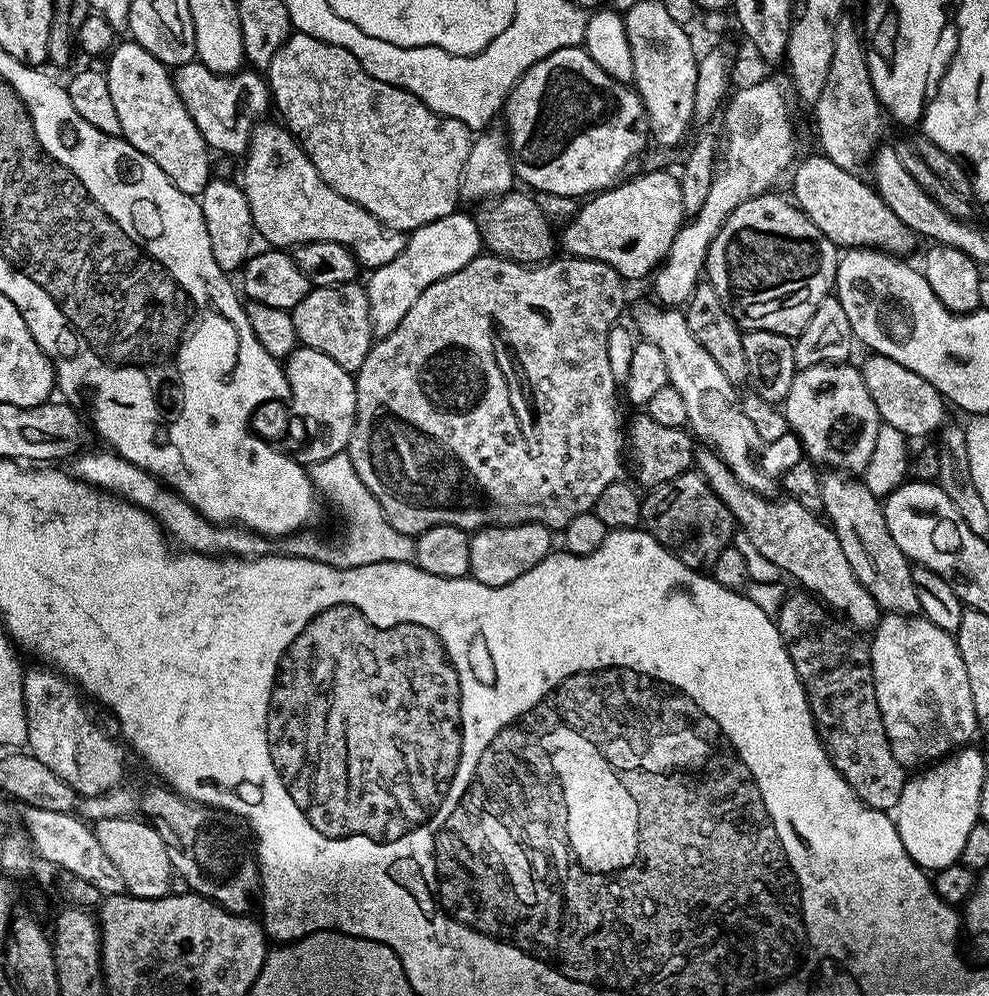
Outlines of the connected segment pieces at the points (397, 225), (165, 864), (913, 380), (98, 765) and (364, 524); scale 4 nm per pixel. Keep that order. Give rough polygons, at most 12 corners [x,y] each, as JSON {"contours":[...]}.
{"contours":[[[297,31],[266,79],[320,177],[405,234],[457,211],[465,124]],[[102,818],[94,831],[127,895],[173,891],[173,853],[147,820]],[[875,354],[860,369],[883,423],[912,440],[943,427],[930,382]],[[24,672],[27,751],[77,797],[123,781],[125,745],[67,676]],[[347,451],[311,465],[344,523],[340,544],[287,537],[335,568],[413,563],[416,537],[390,526]]]}

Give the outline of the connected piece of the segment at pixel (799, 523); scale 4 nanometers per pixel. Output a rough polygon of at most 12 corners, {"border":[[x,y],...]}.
{"border":[[711,450],[694,464],[763,557],[851,627],[882,610],[831,524],[742,486]]}

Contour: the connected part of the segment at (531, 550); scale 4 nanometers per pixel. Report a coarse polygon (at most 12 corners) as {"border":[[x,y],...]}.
{"border":[[551,528],[473,531],[471,579],[501,588],[552,551]]}

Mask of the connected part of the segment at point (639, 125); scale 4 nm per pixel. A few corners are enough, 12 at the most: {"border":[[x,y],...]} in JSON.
{"border":[[583,47],[502,116],[515,179],[588,198],[650,144],[635,87]]}

